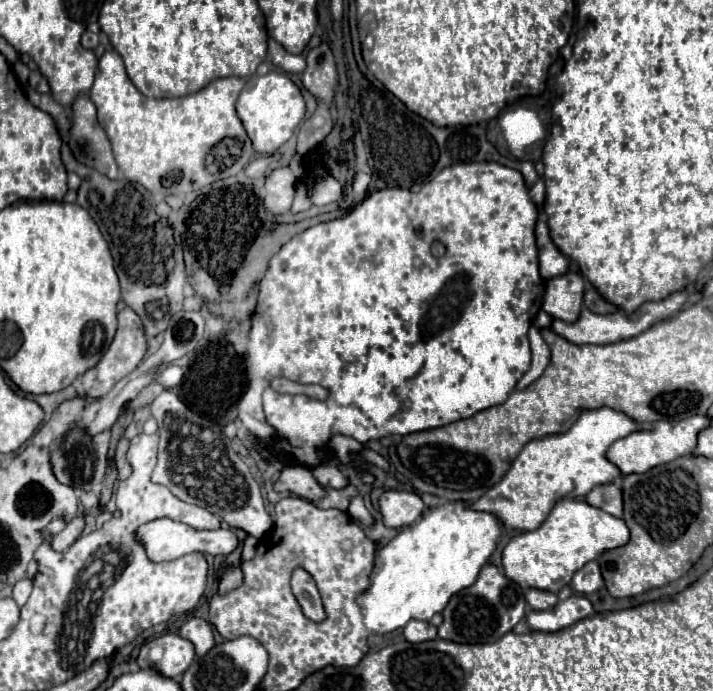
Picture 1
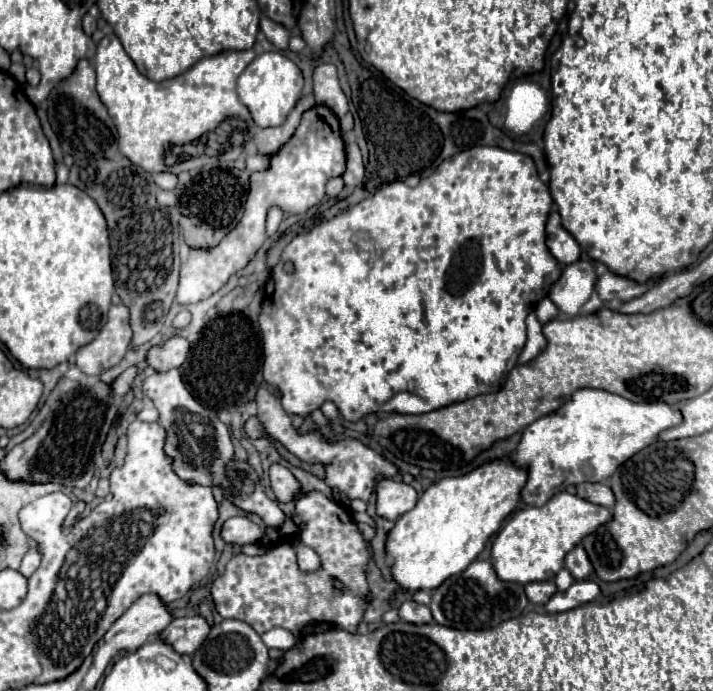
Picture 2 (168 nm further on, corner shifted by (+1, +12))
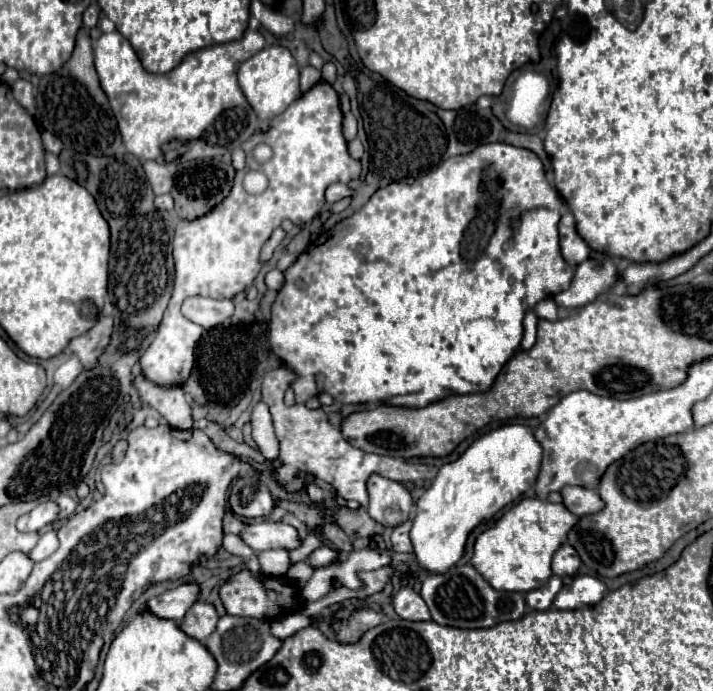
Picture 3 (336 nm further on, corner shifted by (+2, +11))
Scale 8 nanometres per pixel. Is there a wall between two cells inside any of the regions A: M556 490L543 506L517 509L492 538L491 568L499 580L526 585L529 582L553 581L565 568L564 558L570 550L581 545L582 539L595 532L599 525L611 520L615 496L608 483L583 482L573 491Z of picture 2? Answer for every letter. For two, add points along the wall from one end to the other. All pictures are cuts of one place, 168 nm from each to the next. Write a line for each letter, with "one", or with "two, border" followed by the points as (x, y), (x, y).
A: two, border (573, 490), (579, 497), (607, 507), (610, 510)

